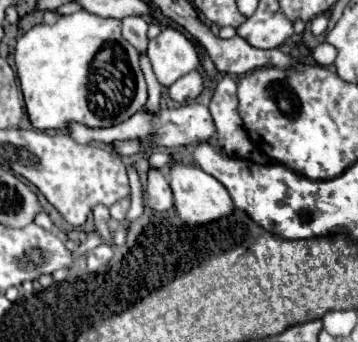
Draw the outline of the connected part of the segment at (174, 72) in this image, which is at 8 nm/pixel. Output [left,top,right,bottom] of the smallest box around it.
[148,27,200,87]

